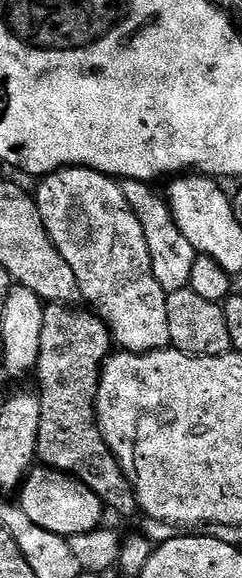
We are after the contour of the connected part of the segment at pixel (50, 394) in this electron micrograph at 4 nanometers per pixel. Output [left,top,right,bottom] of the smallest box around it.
[35,303,138,515]

